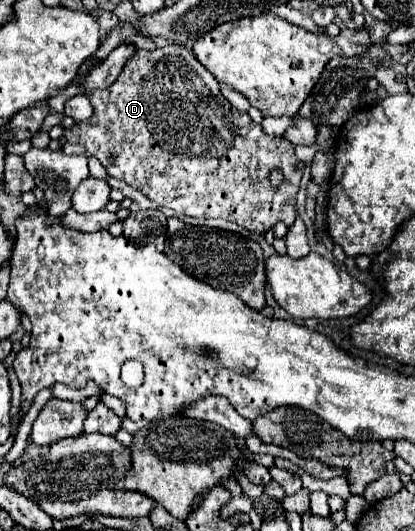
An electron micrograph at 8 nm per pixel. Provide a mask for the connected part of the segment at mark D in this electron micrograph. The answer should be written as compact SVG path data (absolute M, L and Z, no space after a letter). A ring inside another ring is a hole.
M166 45L152 51L140 49L110 87L94 89L88 97L94 113L86 123L64 129L66 141L84 145L86 155L96 157L108 175L140 189L160 207L170 207L198 219L220 217L258 233L272 229L278 221L284 221L288 227L294 223L296 193L304 173L304 163L296 159L294 145L284 137L266 135L248 113L234 109L222 95L218 81L202 67L190 49L182 45ZM110 155L114 155L116 161L110 161ZM276 169L284 175L284 181L272 187L270 173Z

